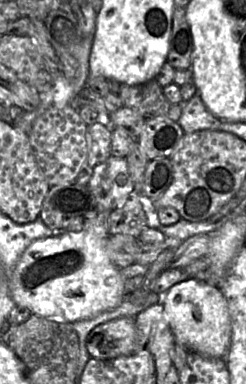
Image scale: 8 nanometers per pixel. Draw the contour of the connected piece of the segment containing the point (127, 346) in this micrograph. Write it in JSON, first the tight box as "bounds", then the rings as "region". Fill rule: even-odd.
{"bounds":[86,317,136,360],"region":[[[121,317],[97,326],[87,336],[86,346],[90,357],[97,360],[130,355],[136,349],[134,318]]]}

